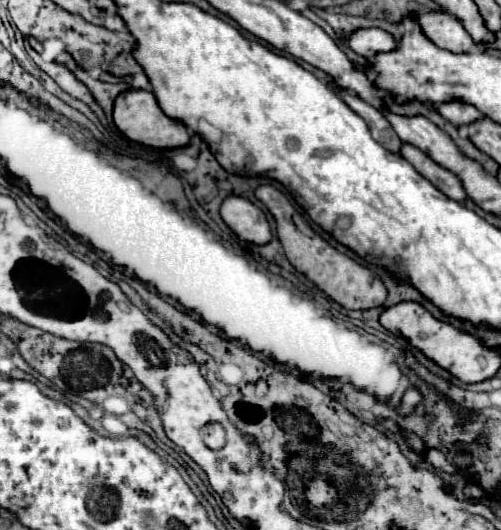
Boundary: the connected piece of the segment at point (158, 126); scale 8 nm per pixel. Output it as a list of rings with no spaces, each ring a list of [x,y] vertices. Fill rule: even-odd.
[[[125,90],[117,96],[115,100],[115,110],[113,110],[113,120],[115,126],[133,142],[139,142],[143,146],[151,148],[183,148],[189,144],[191,136],[185,128],[183,122],[169,118],[163,114],[163,110],[157,104],[157,98],[153,92],[147,90]]]

